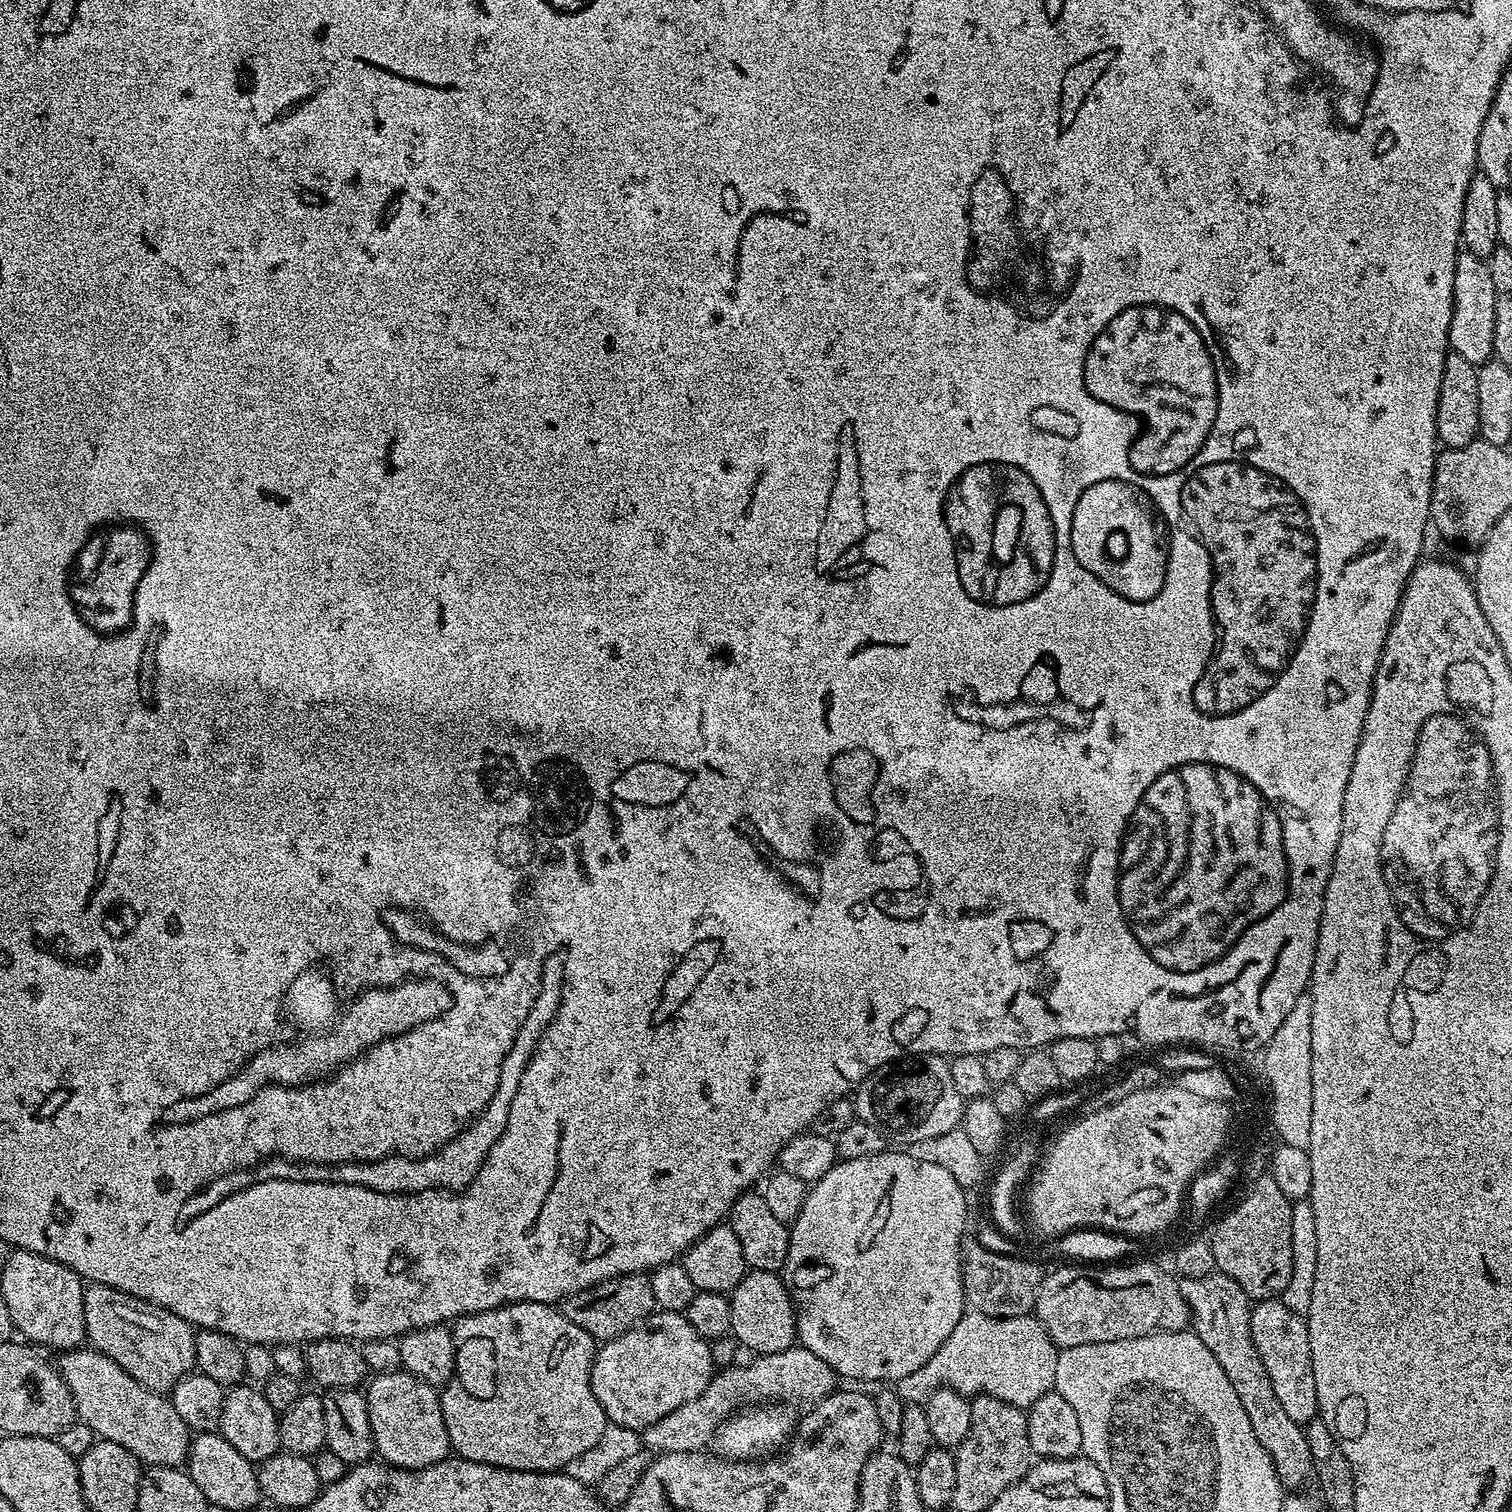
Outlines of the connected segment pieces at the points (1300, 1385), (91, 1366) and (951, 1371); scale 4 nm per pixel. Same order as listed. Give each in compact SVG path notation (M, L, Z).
M1280 1298L1261 1300L1252 1310L1250 1334L1255 1359L1266 1366L1266 1374L1270 1374L1274 1394L1278 1394L1278 1403L1286 1410L1286 1414L1302 1426L1317 1419L1320 1411L1318 1386L1314 1382L1314 1362L1307 1319L1297 1309L1287 1308Z
M81 1346L63 1353L59 1357L58 1367L60 1376L74 1398L79 1423L90 1426L90 1430L94 1430L99 1439L126 1446L126 1450L130 1450L130 1454L134 1454L144 1466L179 1468L187 1461L190 1429L186 1426L186 1422L182 1422L178 1410L174 1410L167 1395L152 1392L146 1386L134 1382L134 1378L130 1378L130 1374L126 1374L126 1370L122 1370L105 1352L97 1352L91 1346Z
M971 1309L965 1311L953 1333L928 1363L897 1381L896 1391L910 1404L924 1403L943 1387L969 1398L977 1395L998 1397L1026 1410L1055 1387L1058 1356L1059 1348L1035 1315L1000 1318Z

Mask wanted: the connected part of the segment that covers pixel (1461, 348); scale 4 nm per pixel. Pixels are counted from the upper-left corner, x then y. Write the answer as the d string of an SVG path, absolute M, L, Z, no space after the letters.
M1461 251L1457 255L1454 270L1454 302L1450 318L1448 347L1451 351L1462 354L1462 358L1466 358L1466 362L1479 366L1493 359L1496 297L1487 260Z

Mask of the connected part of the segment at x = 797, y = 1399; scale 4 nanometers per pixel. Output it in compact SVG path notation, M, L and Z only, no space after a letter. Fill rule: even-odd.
M793 1346L778 1354L756 1356L749 1364L744 1363L719 1369L706 1386L706 1390L698 1394L698 1398L682 1402L678 1410L670 1410L666 1418L658 1418L654 1426L643 1429L643 1447L653 1454L702 1452L715 1441L716 1432L731 1416L749 1406L764 1406L769 1402L783 1406L811 1406L817 1400L824 1400L838 1388L836 1371L826 1366L826 1362L818 1358L818 1354L806 1350L803 1346Z

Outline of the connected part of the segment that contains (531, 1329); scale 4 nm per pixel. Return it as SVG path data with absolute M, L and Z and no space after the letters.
M518 1302L503 1304L500 1308L475 1312L469 1316L461 1316L451 1325L452 1337L456 1343L456 1375L444 1385L440 1392L442 1418L446 1422L446 1434L451 1451L461 1460L489 1464L499 1468L518 1470L519 1472L554 1472L567 1469L571 1460L587 1454L591 1448L600 1444L604 1431L610 1428L608 1415L602 1410L598 1398L592 1393L592 1362L598 1351L590 1334L582 1330L582 1326L574 1326L570 1318L564 1316L559 1307L538 1302Z

